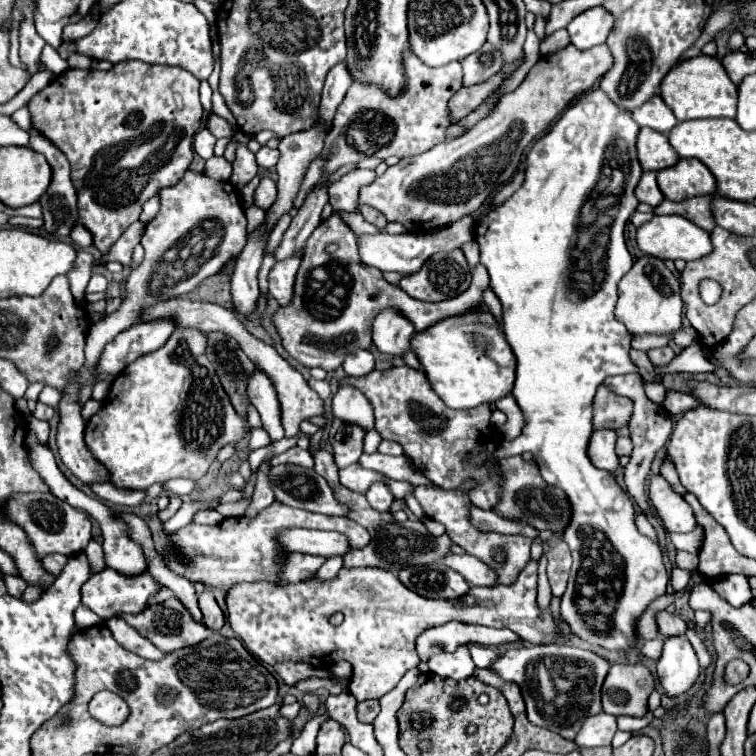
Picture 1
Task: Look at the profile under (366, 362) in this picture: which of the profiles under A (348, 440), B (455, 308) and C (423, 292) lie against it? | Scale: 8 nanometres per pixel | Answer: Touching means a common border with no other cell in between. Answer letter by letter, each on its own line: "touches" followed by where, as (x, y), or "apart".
A: apart
B: touches (353, 352)
C: apart

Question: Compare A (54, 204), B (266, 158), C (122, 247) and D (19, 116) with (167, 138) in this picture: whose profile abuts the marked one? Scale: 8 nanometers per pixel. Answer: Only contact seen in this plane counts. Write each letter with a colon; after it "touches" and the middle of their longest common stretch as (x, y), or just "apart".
A: touches (69, 165)
B: apart
C: touches (119, 237)
D: touches (30, 115)

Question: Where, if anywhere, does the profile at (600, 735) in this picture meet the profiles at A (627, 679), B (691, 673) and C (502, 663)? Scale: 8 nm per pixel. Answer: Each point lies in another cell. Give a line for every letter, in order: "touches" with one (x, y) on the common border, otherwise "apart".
A: touches (609, 713)
B: apart
C: touches (582, 723)

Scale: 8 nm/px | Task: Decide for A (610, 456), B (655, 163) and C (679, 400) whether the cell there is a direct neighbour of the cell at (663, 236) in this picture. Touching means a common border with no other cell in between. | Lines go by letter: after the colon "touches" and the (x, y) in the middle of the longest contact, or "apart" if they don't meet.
A: apart
B: apart
C: apart

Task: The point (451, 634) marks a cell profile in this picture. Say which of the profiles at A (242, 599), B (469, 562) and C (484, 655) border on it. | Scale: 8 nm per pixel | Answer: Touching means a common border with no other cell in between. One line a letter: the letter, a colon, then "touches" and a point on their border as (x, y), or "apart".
A: touches (463, 623)
B: apart
C: touches (489, 646)

